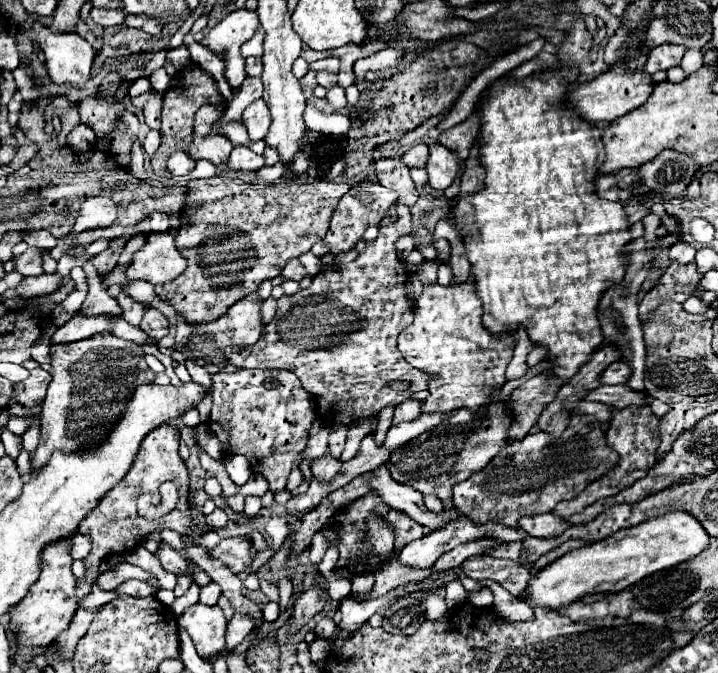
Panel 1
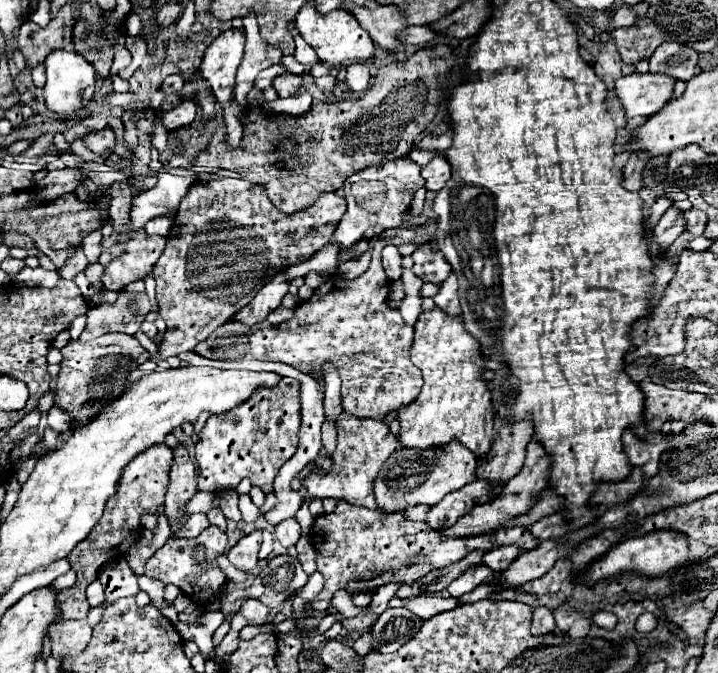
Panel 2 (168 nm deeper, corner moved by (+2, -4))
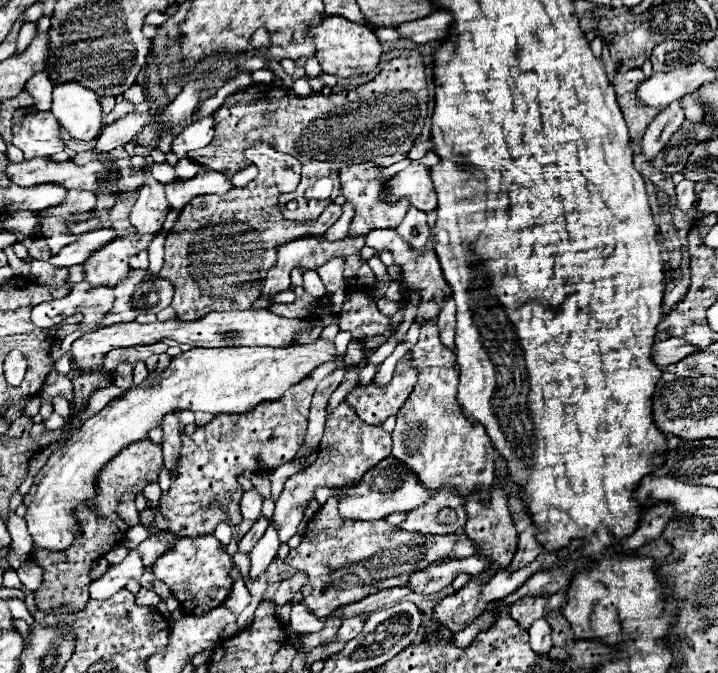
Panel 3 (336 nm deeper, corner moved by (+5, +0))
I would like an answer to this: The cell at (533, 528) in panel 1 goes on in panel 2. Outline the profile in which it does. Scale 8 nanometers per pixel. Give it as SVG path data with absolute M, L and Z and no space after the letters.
M339 500L331 514L321 514L315 518L311 542L317 552L317 570L325 578L323 590L309 602L317 612L327 610L329 600L341 588L355 594L373 592L375 588L393 580L411 584L435 568L445 568L461 560L471 550L491 550L493 542L497 546L515 544L521 550L533 550L537 546L537 540L533 540L529 530L523 526L499 528L493 532L493 536L479 534L469 538L445 538L439 532L433 532L425 522L413 522L405 518L403 512L381 516L379 510L357 508L345 500Z

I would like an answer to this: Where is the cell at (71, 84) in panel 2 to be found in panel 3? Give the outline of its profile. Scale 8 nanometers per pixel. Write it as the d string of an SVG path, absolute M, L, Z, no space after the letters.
M78 82L54 86L52 114L74 140L90 142L102 132L102 108L96 94Z

